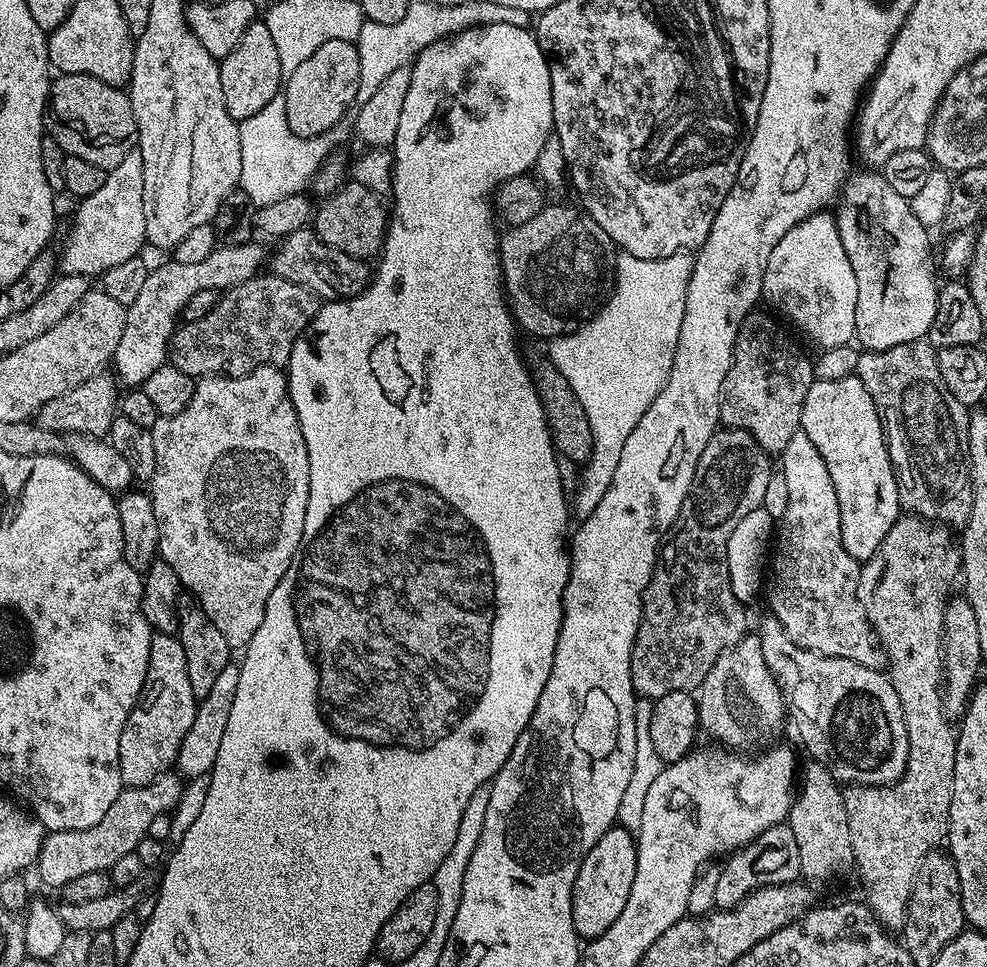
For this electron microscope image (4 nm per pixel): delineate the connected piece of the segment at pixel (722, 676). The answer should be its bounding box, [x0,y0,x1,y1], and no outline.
[696,634,786,750]

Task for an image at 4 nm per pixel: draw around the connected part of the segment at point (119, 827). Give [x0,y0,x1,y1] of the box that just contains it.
[34,771,185,890]

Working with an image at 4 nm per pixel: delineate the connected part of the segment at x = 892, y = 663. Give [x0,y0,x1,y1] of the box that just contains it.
[843,514,961,930]

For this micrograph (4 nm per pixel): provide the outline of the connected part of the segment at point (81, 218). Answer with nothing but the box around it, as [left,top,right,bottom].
[58,150,146,278]

